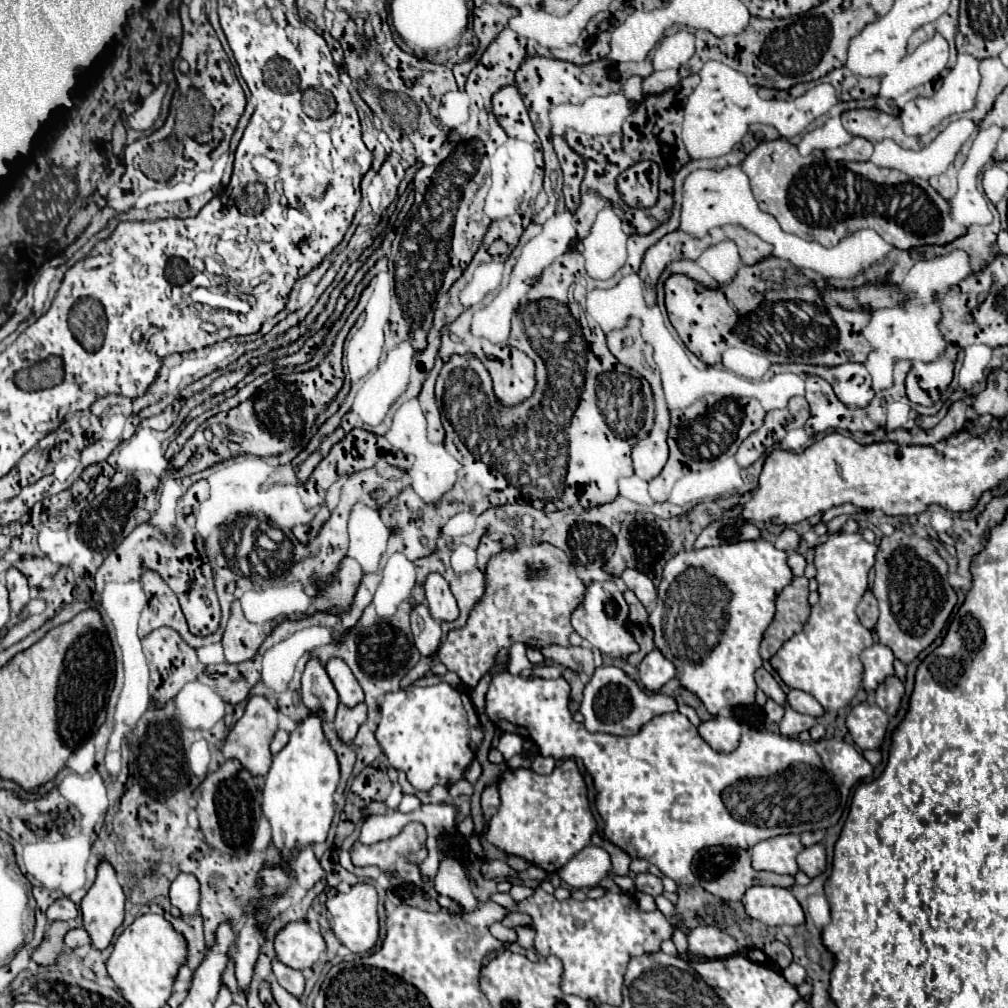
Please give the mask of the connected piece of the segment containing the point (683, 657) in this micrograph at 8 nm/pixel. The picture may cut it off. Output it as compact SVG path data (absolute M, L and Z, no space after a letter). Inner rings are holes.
M760 537L754 541L738 541L734 545L706 547L682 551L672 557L662 573L662 583L658 585L658 605L650 613L650 627L654 629L656 647L682 667L680 683L688 691L696 693L706 709L716 715L722 707L750 705L754 703L754 671L762 667L760 641L766 627L774 619L774 599L792 581L792 571L786 563L788 555L776 549L768 539ZM702 569L706 575L698 575ZM714 625L720 627L718 641L714 643Z

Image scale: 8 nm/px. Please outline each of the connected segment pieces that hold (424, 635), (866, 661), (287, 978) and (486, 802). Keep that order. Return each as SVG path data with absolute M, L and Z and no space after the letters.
M424 603L412 607L410 623L412 623L414 641L416 641L416 647L418 647L420 655L434 657L434 651L436 651L436 647L440 643L440 637L442 637L440 623L430 615L430 611Z
M874 643L872 647L864 649L860 653L860 661L864 665L864 689L868 693L872 693L890 673L894 673L894 653L882 643Z
M278 959L272 961L272 973L276 981L294 997L300 997L304 991L304 975L298 969L290 969L288 965L282 965Z
M488 785L482 793L482 809L484 809L484 817L486 817L486 823L488 819L496 813L500 805L500 793L498 793L498 785Z

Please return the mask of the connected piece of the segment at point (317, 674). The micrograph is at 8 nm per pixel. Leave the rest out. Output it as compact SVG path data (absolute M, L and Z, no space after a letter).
M312 657L306 663L306 669L302 673L302 701L308 709L322 709L326 721L332 721L338 707L338 693L320 663L320 659Z

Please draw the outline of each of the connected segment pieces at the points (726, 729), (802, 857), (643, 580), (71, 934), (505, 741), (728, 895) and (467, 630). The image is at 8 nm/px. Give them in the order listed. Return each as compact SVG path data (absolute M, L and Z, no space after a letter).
M716 715L710 721L702 721L698 725L698 733L714 751L730 753L740 741L740 723L734 717Z
M812 845L806 847L798 853L798 867L800 871L804 871L810 879L818 877L824 869L826 869L826 853L824 853L824 845Z
M626 569L626 571L622 573L622 579L624 579L626 587L628 587L630 591L634 591L636 597L638 597L644 605L648 605L650 601L656 599L656 587L654 587L652 579L646 577L644 573L640 573L640 571L636 571L636 569Z
M70 929L70 931L66 933L66 937L64 937L64 947L66 947L66 949L82 947L82 945L86 945L86 943L90 943L90 937L88 937L88 933L86 933L84 929Z
M504 733L502 737L500 737L500 743L498 743L498 751L504 755L504 759L508 761L510 757L514 757L514 755L518 755L520 751L522 751L522 741L524 741L524 737L520 737L520 735L516 735L516 733Z
M710 847L696 855L696 861L692 865L692 871L698 879L698 883L712 895L724 899L724 901L740 901L748 887L752 885L778 885L778 887L790 887L794 885L792 875L778 875L778 873L764 873L754 871L750 865L750 853L744 849L726 849L726 847Z
M546 541L500 549L490 557L484 581L484 595L472 607L466 625L450 631L436 653L438 661L470 687L476 687L480 677L494 665L500 649L510 649L516 641L538 649L554 643L568 645L568 635L574 631L570 613L584 593L584 583L578 579L568 555Z

